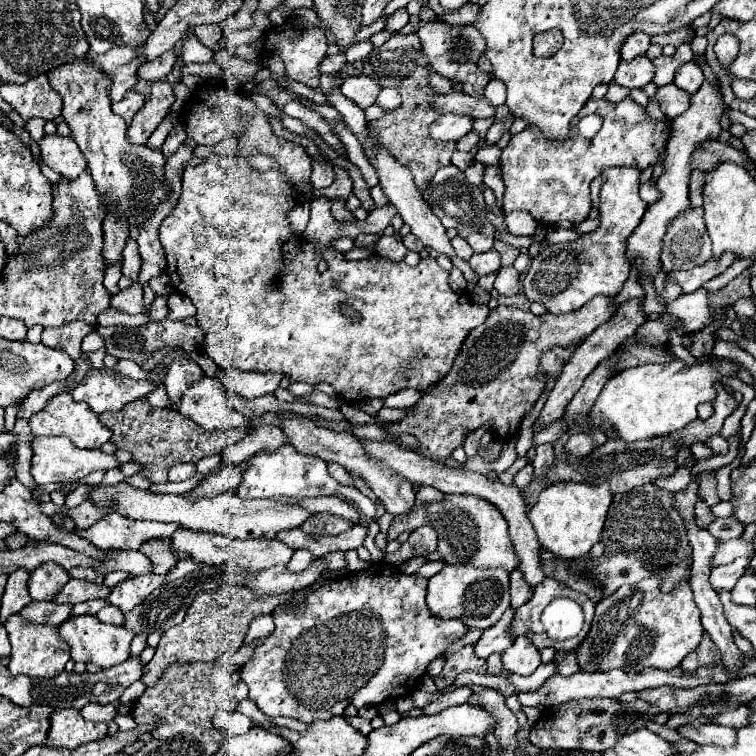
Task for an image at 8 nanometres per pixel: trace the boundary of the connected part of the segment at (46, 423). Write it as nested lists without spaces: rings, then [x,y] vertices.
[[[61,393],[49,399],[47,407],[31,417],[29,421],[33,435],[39,437],[53,437],[53,435],[65,435],[69,437],[79,449],[99,449],[103,443],[111,439],[111,431],[103,427],[97,419],[97,415],[87,407],[87,403],[75,403],[71,393]]]

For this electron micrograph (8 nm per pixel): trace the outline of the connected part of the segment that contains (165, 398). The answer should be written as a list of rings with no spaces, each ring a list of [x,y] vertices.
[[[157,387],[155,391],[151,391],[151,393],[147,395],[147,399],[149,399],[149,403],[151,403],[153,407],[175,407],[175,405],[171,403],[165,387]]]

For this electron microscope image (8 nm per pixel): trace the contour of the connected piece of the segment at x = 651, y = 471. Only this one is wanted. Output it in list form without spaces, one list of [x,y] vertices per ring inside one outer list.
[[[719,387],[719,395],[715,397],[715,413],[707,419],[695,419],[691,421],[683,431],[665,435],[665,437],[655,437],[649,441],[637,441],[637,443],[625,443],[621,439],[609,439],[603,447],[595,449],[591,455],[587,455],[581,461],[571,461],[571,463],[559,463],[553,465],[547,473],[545,485],[551,485],[555,481],[579,481],[579,483],[589,483],[589,485],[599,485],[603,481],[609,481],[611,493],[625,493],[631,491],[633,487],[653,483],[659,477],[669,477],[675,473],[677,463],[675,463],[675,451],[679,445],[691,445],[695,441],[705,441],[711,435],[717,435],[723,421],[737,409],[737,403],[731,393],[725,391],[725,387]]]

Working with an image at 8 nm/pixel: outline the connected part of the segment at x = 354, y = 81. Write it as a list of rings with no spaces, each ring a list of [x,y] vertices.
[[[357,75],[357,77],[347,77],[345,83],[341,85],[341,91],[347,99],[351,99],[361,109],[365,109],[365,107],[375,103],[381,87],[373,79],[365,77],[365,75]]]

